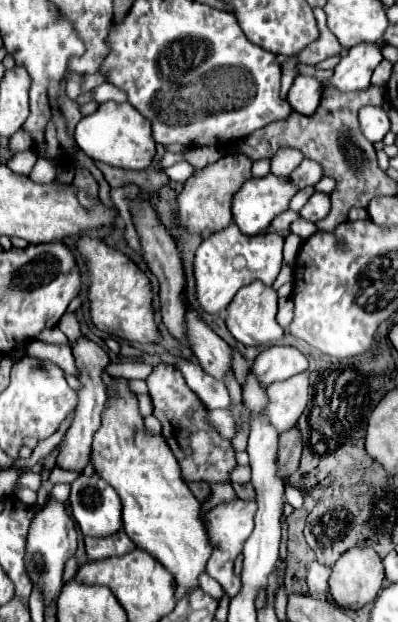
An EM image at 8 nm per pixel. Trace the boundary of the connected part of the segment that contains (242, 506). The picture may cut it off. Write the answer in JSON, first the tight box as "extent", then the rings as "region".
{"extent":[202,500,256,596],"region":[[[234,500],[234,502],[222,502],[208,512],[204,512],[202,522],[204,530],[208,534],[208,542],[212,546],[212,556],[206,562],[206,574],[212,576],[228,596],[238,594],[240,590],[240,578],[234,574],[234,560],[242,552],[242,542],[250,536],[254,528],[254,512],[256,512],[256,502],[246,502],[246,500]]]}

